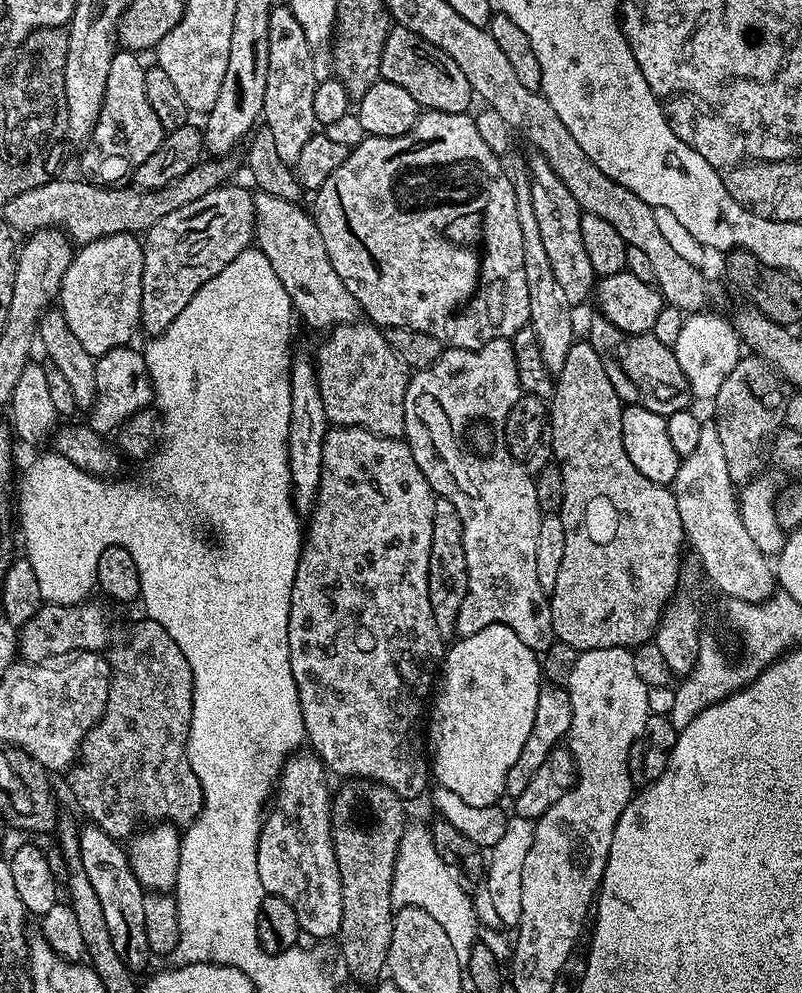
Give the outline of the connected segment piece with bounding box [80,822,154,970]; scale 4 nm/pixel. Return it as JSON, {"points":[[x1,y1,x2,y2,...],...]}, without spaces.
{"points":[[88,822,80,829,80,857,86,878,90,878,94,891,98,893,102,914,106,914,106,927,110,929,114,950,118,950,122,962,131,970,146,967,148,959,153,959,154,956,150,942,146,942,146,914,142,910,146,890,138,882,130,866,125,845,106,834,106,830,102,830,97,824]]}

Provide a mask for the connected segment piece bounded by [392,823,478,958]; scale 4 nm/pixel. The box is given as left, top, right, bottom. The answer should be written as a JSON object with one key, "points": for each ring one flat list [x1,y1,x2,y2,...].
{"points":[[426,823,405,827,400,845,396,851,396,865,392,879,392,903,397,909,421,908,430,914,446,930,450,942,461,958,467,957,469,948,478,940,476,908,468,897,465,887,456,871,438,854,434,846,432,829]]}

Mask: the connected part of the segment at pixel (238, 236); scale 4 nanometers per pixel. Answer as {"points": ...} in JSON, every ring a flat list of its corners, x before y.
{"points":[[236,182,221,184,219,188,186,202,178,210,158,218,154,226,143,233,144,265,142,266,142,302,140,322,148,334,165,332,186,310,190,298,210,278,217,276,238,254,253,243,256,231,256,211,253,193,239,188]]}

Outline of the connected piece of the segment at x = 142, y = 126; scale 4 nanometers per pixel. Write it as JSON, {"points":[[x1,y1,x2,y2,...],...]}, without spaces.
{"points":[[127,50,117,51,116,57,110,62,110,74,106,77,106,94,102,98,102,106,96,115,96,122,90,129,90,143,83,149,84,168,93,181,105,186,115,185,129,175,133,168,137,168,154,150,158,150,166,135,162,122,154,118,154,110,150,110,150,101,146,98,145,65,140,64,141,57,137,53]]}

